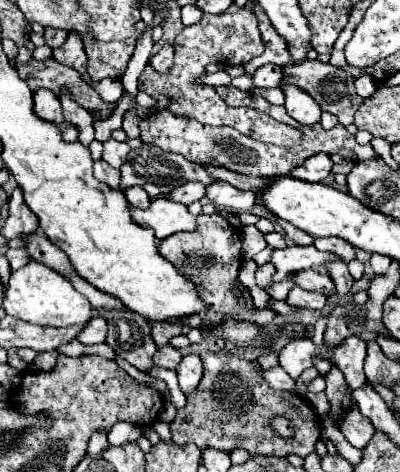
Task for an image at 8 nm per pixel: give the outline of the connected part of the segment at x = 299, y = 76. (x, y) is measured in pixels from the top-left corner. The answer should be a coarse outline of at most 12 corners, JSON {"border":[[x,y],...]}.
{"border":[[328,63],[284,65],[296,85],[350,125],[360,101],[354,79]]}

